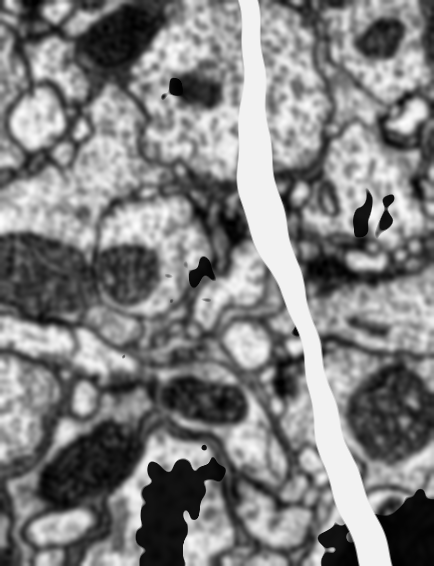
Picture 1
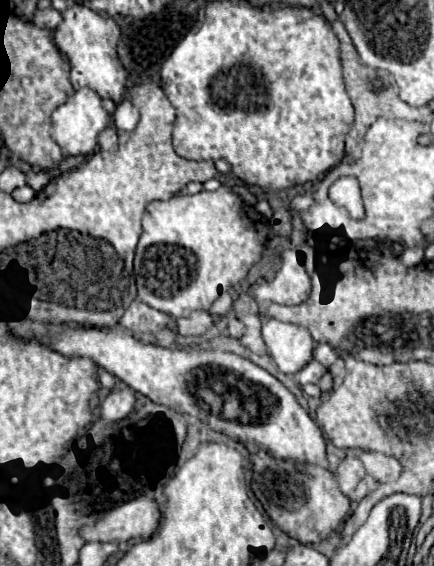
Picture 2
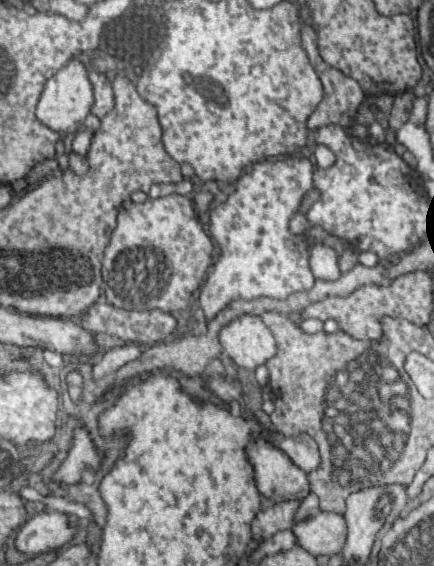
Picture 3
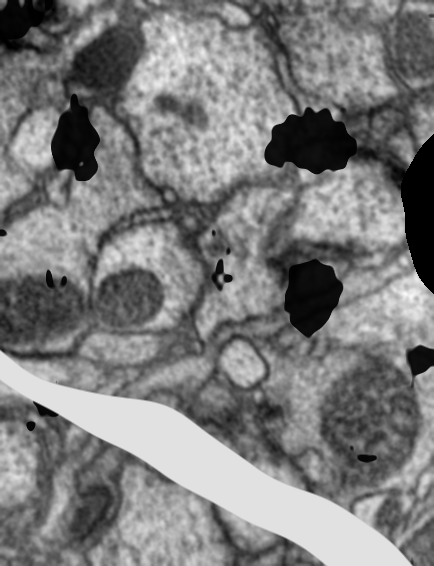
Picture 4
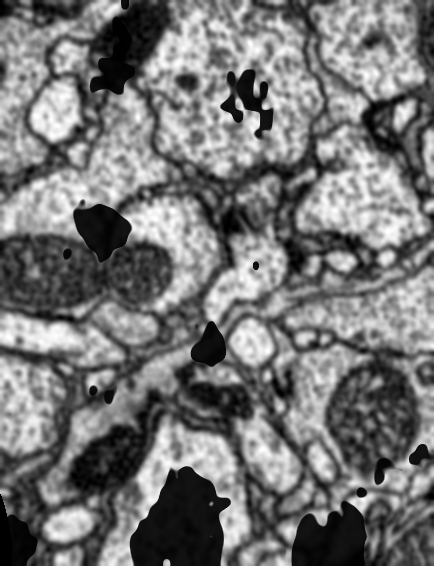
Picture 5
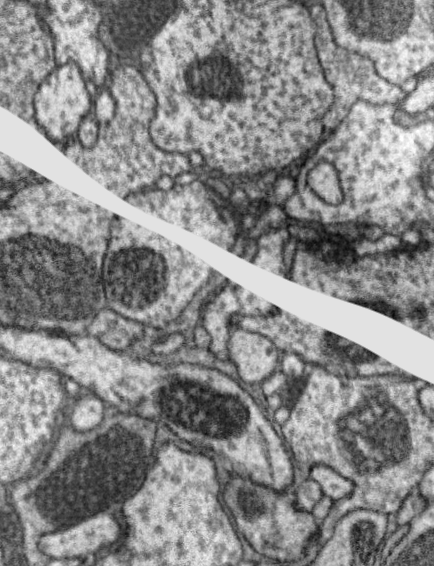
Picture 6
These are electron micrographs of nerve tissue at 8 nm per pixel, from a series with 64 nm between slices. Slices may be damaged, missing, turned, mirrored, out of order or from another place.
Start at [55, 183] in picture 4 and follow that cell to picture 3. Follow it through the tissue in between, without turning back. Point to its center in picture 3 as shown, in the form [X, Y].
[78, 164]

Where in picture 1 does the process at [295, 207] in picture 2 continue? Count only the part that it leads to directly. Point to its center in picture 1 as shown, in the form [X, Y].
[302, 190]

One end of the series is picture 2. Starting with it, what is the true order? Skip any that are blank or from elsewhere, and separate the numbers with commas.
2, 6, 1, 5, 4, 3

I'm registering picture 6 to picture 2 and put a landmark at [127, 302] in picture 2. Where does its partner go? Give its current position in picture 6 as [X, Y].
[95, 310]

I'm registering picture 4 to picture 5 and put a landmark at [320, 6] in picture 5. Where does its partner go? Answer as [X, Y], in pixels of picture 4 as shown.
[289, 26]

